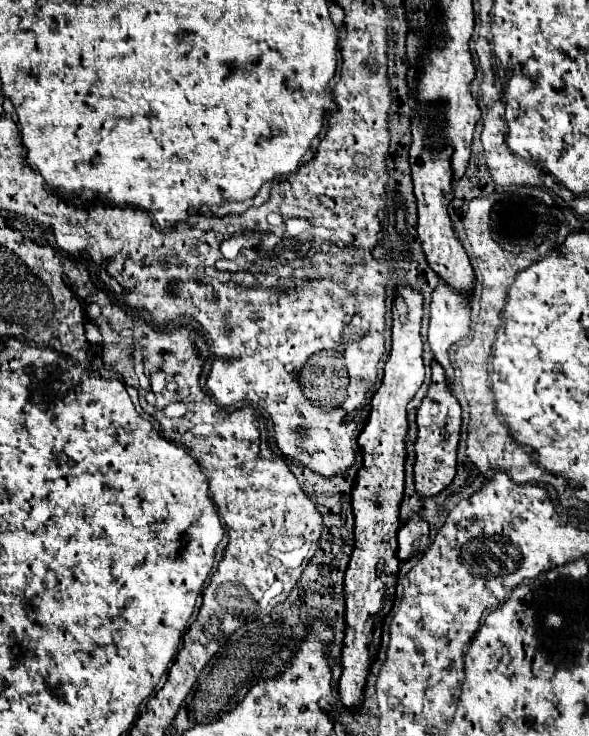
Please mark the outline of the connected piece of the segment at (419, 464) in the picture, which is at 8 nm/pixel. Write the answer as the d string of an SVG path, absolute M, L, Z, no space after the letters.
M434 360L432 362L432 384L428 388L428 394L422 400L422 406L416 412L416 442L414 442L414 486L418 496L432 498L438 492L442 492L456 474L456 446L460 438L460 404L448 390L444 368Z

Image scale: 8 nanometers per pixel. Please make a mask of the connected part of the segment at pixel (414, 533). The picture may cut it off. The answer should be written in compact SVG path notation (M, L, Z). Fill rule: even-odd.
M412 514L410 522L406 522L400 532L398 532L398 550L396 550L396 558L400 562L410 560L414 554L422 552L428 546L428 524L422 516Z

